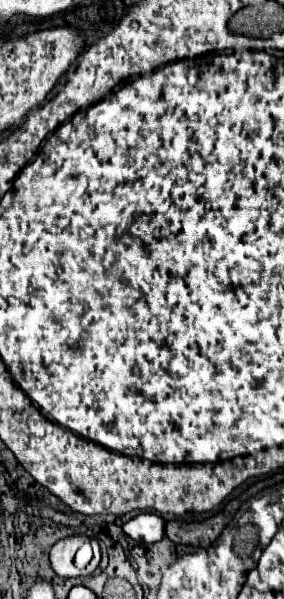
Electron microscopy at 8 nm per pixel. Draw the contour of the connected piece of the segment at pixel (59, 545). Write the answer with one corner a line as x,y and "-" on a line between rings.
71,535
71,537
65,537
61,541
57,541
53,547
51,547
51,567
53,571
59,575
59,577
79,577
79,575
89,575
97,569
99,565
99,551
95,553
95,561
91,561
85,569
77,569
75,563
73,563
73,557
75,557
75,551
79,549
79,545
83,541
89,541
87,535

